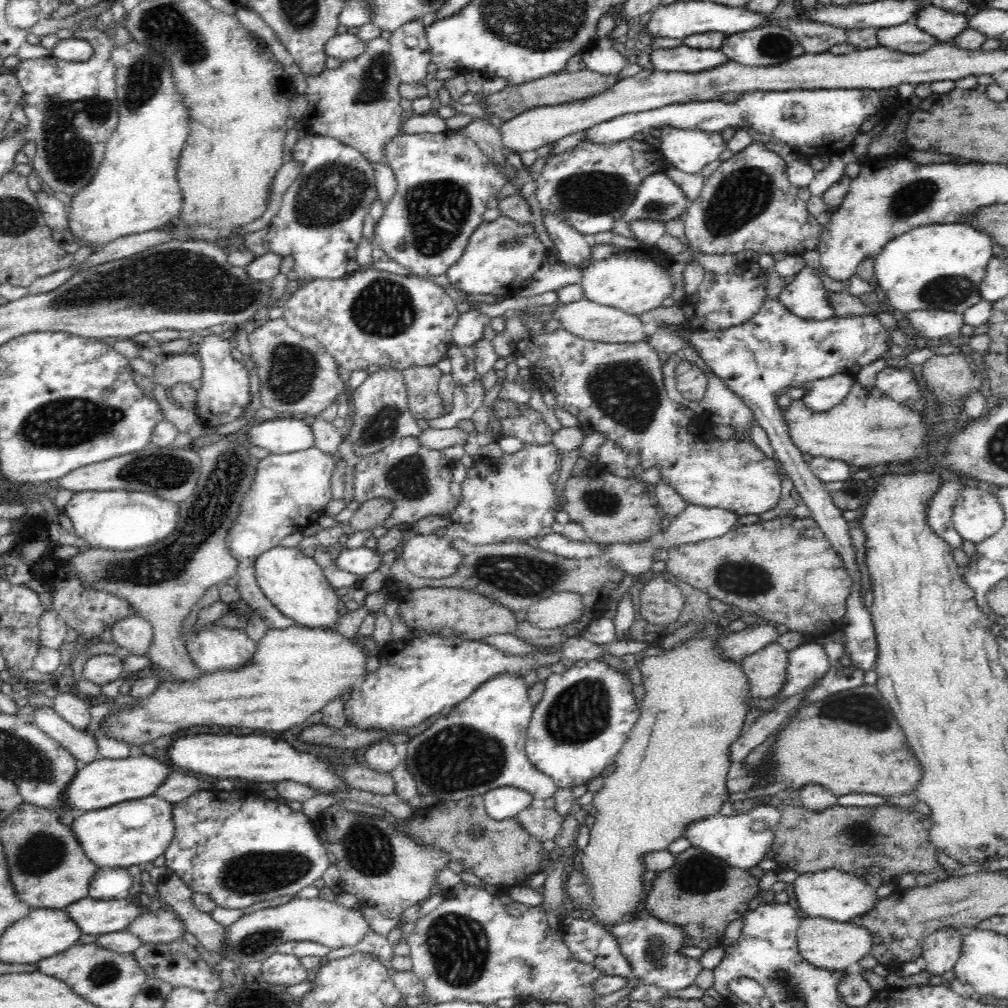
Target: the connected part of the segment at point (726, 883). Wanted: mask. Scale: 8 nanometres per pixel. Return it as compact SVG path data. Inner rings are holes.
M690 845L674 858L674 864L668 870L657 873L651 880L652 888L644 899L645 913L666 924L681 926L685 946L696 946L703 951L722 946L728 924L748 911L748 903L760 892L758 879L747 870L725 864L722 859L696 846Z

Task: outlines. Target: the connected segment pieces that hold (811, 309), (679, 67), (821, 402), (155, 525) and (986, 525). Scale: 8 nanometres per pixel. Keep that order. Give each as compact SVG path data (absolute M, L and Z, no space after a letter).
M806 266L794 276L793 282L781 290L777 301L798 318L822 321L835 316L829 294L814 268Z
M685 45L670 49L657 48L652 52L650 61L655 70L686 74L698 74L730 62L720 49L692 49Z
M847 373L834 374L802 385L801 388L806 390L806 394L801 399L812 410L824 412L839 405L850 392L852 385L853 377Z
M136 490L75 492L64 514L72 521L74 534L92 547L124 552L164 540L178 524L179 503Z
M982 485L971 488L964 486L962 492L958 494L958 500L954 502L953 524L958 535L966 542L972 542L974 545L980 545L984 540L991 538L1004 526L1004 511L1002 505L998 502L996 495L992 495Z

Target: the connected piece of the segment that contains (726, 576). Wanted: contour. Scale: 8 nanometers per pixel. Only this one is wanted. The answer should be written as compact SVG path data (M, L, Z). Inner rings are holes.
M791 514L750 525L737 523L720 538L702 540L698 544L672 546L665 562L666 572L680 582L703 591L710 599L735 606L737 611L750 613L765 621L778 622L789 631L802 633L820 634L841 629L847 610L846 602L853 586L844 562L812 516L798 518Z

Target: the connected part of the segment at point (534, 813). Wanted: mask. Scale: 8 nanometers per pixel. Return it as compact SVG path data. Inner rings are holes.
M533 804L515 816L516 822L525 828L532 838L544 842L554 840L560 834L563 816L555 809L548 810L541 804Z

